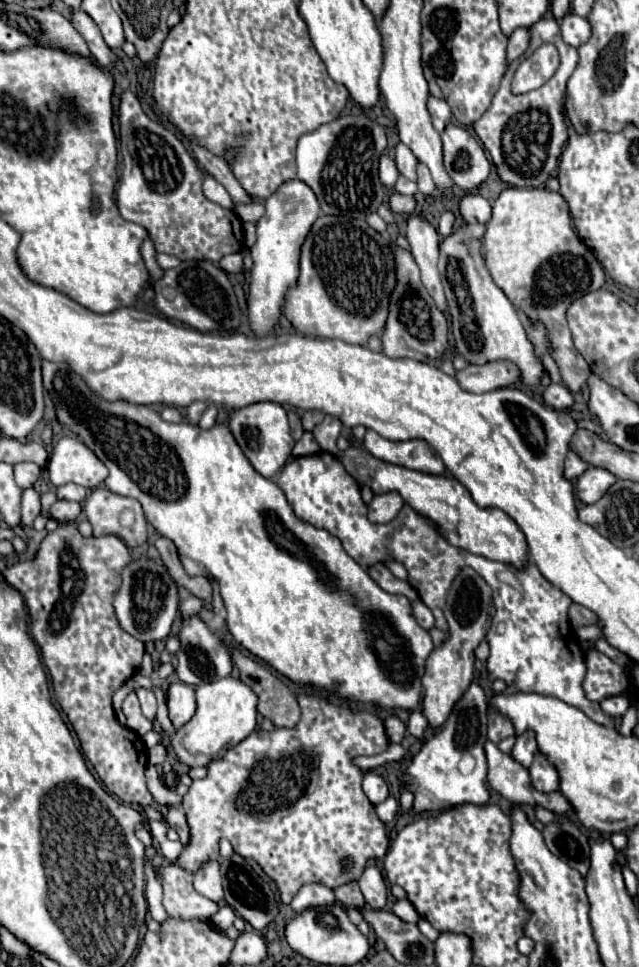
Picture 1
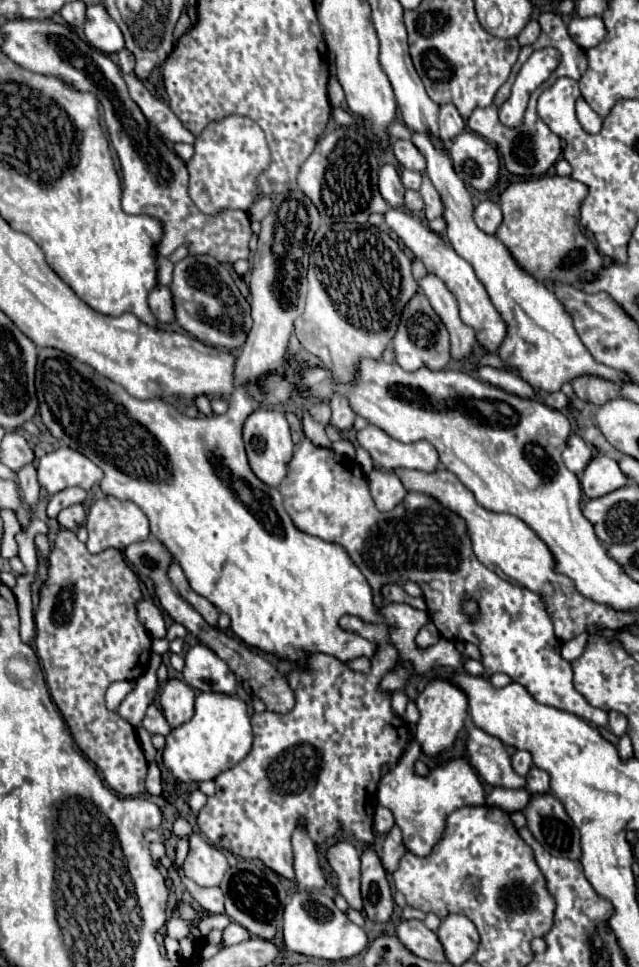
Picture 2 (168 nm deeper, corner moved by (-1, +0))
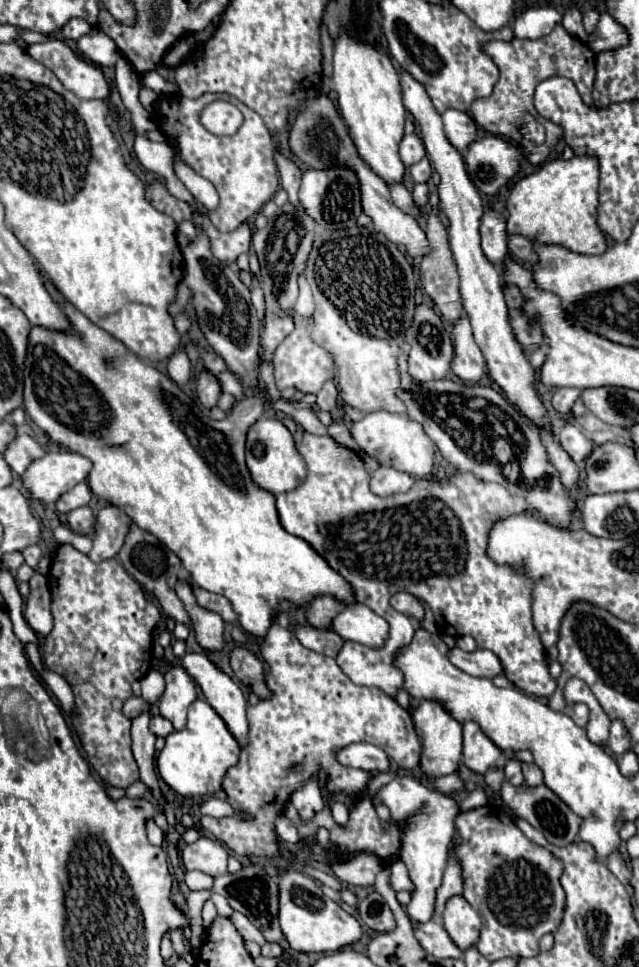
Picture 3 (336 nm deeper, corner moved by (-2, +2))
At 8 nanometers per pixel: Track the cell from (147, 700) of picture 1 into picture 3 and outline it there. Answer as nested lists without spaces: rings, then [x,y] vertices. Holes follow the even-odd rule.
[[[153,715],[153,717],[151,717],[149,729],[151,729],[155,735],[161,735],[161,737],[167,737],[169,733],[175,731],[173,725],[171,725],[171,721],[167,721],[167,719],[161,717],[161,715]]]

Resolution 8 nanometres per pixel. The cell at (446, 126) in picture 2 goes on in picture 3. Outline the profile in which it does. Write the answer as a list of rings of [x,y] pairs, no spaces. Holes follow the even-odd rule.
[[[449,109],[443,113],[443,125],[445,125],[445,135],[453,147],[459,151],[465,151],[465,147],[477,137],[477,125],[475,121],[457,109]]]

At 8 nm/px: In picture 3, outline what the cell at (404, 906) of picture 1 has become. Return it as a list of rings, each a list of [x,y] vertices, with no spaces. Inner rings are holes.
[[[395,777],[391,783],[377,789],[373,803],[383,803],[391,811],[391,821],[401,829],[401,861],[407,865],[414,884],[413,899],[407,905],[407,915],[413,923],[425,923],[433,917],[435,889],[441,885],[443,871],[449,859],[449,845],[455,835],[453,819],[459,805],[451,795],[437,793],[413,777]]]

